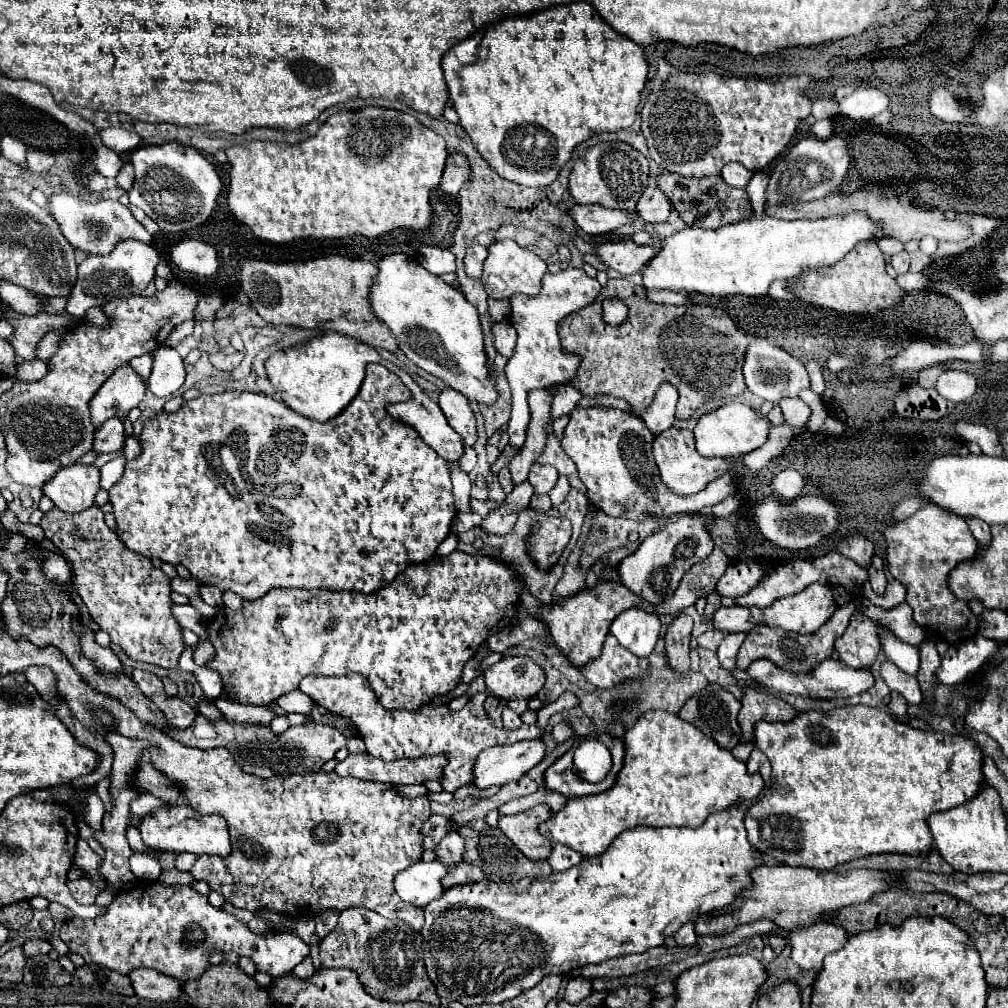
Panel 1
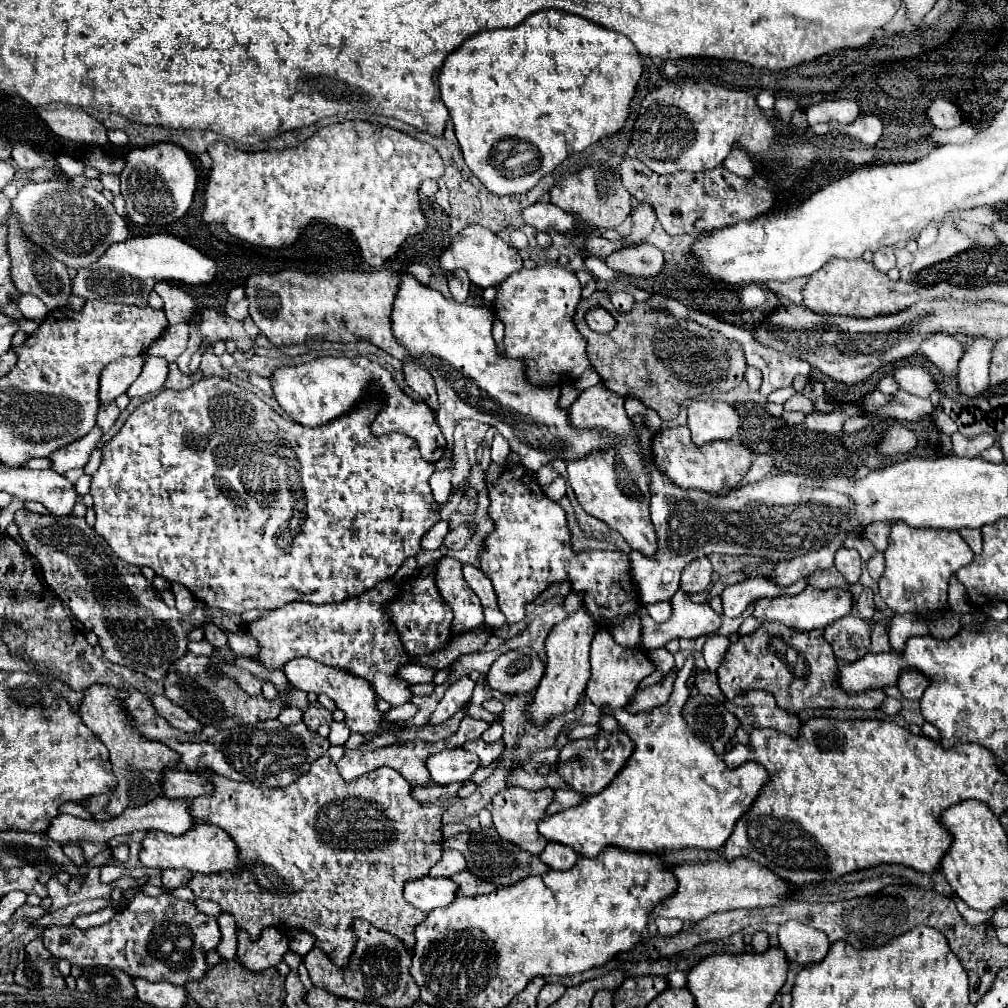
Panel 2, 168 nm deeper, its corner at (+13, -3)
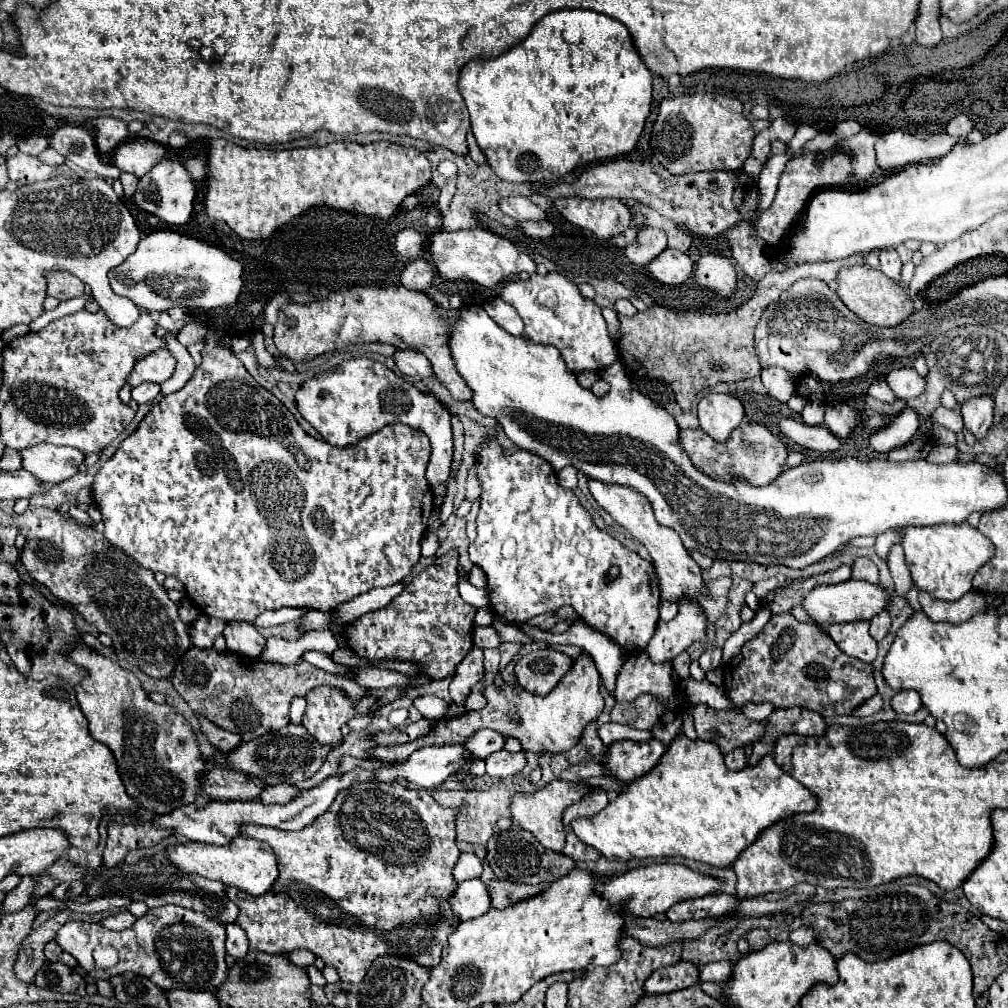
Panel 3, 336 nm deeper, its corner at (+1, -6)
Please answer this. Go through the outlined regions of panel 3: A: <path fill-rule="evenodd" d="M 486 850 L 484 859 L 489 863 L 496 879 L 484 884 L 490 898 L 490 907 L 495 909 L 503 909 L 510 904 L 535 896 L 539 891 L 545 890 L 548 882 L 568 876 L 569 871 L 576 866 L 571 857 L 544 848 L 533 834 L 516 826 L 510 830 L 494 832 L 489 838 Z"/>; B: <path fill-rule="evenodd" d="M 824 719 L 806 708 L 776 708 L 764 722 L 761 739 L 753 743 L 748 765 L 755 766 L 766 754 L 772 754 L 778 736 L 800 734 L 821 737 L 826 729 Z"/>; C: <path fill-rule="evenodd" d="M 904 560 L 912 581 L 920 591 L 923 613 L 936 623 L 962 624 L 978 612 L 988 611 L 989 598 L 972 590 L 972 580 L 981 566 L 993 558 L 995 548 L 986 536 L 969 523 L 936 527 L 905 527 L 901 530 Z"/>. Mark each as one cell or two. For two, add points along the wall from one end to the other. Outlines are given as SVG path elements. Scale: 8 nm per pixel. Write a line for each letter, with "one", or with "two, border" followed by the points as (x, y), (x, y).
A: two, border (496, 879), (507, 879), (515, 883), (530, 885), (536, 883), (546, 884)
B: one
C: two, border (971, 590), (952, 602), (934, 599), (926, 591), (920, 591)

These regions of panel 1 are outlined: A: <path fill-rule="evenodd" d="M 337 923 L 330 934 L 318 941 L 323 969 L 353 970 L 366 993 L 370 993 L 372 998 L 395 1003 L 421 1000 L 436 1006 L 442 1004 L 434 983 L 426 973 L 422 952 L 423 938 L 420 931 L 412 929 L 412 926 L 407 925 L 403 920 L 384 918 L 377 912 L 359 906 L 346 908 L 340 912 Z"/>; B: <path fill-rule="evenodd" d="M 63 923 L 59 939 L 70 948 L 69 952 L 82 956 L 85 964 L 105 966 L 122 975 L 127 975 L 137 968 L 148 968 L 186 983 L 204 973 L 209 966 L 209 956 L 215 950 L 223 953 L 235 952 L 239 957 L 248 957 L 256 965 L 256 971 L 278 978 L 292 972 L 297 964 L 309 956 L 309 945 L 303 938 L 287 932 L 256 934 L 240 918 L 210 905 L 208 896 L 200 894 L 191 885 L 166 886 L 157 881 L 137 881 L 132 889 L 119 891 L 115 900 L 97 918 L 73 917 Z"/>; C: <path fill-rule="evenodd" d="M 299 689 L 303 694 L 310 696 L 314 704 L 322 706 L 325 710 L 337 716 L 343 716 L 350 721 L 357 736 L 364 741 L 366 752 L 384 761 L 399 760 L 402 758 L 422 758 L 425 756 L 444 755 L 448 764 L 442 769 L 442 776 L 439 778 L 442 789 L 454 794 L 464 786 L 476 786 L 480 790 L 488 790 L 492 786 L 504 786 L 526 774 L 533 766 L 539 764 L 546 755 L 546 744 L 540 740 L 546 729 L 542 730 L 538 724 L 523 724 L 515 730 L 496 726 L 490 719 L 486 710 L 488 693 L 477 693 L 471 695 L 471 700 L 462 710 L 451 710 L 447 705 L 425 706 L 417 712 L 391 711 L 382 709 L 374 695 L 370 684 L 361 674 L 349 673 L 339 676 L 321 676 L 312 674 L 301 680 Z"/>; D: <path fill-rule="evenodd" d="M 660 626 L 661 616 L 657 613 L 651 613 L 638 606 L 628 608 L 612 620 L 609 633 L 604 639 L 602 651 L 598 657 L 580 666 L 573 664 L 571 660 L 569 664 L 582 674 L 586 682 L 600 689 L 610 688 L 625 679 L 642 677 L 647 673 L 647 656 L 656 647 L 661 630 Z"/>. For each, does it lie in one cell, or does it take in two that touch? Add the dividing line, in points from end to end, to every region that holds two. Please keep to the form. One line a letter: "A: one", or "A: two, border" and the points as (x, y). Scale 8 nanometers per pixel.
A: one
B: one
C: two, border (539, 739), (521, 739), (514, 743), (486, 748), (474, 760), (475, 784)
D: two, border (609, 633), (624, 647), (636, 655), (646, 658)

